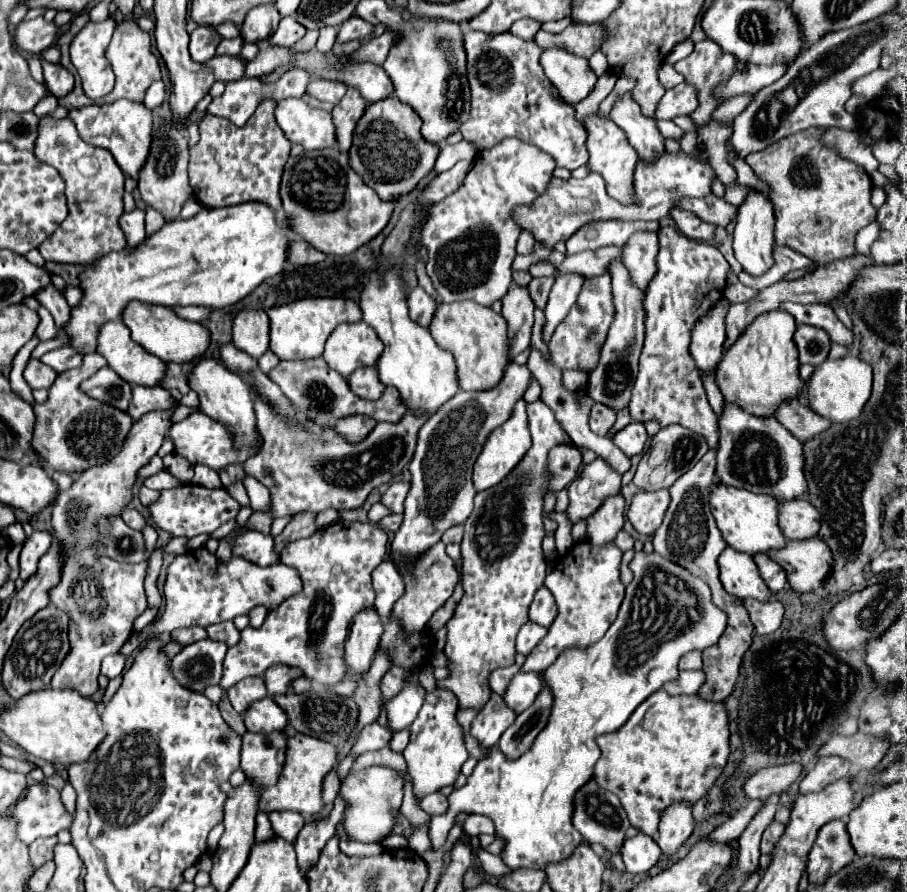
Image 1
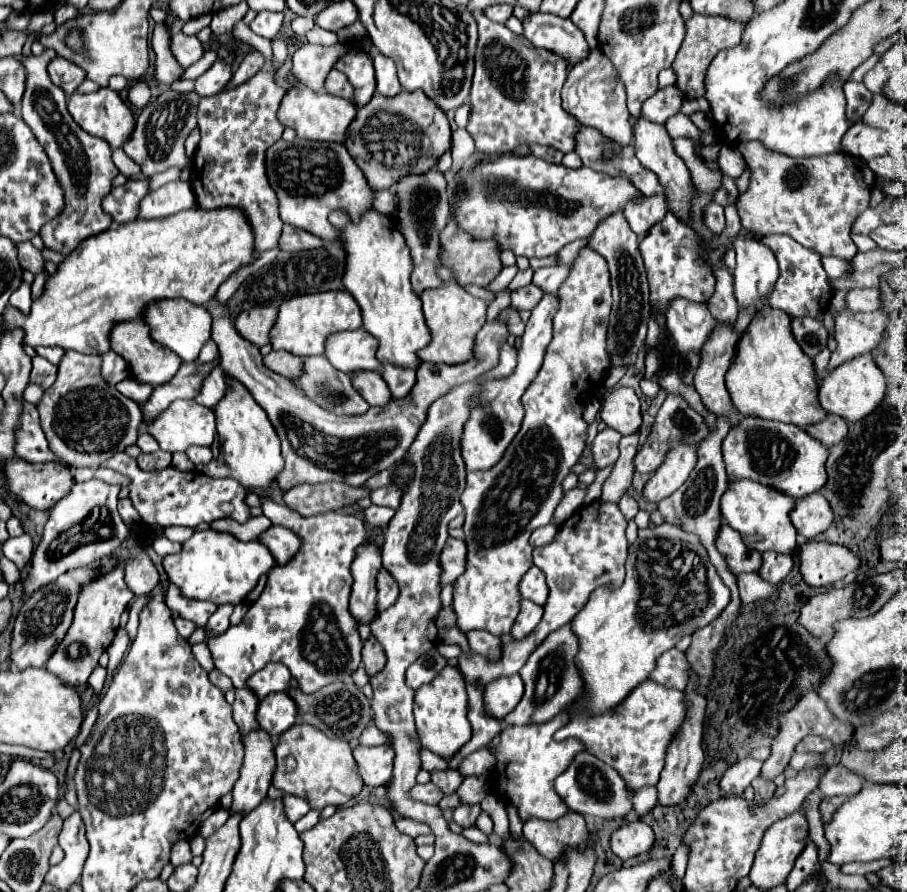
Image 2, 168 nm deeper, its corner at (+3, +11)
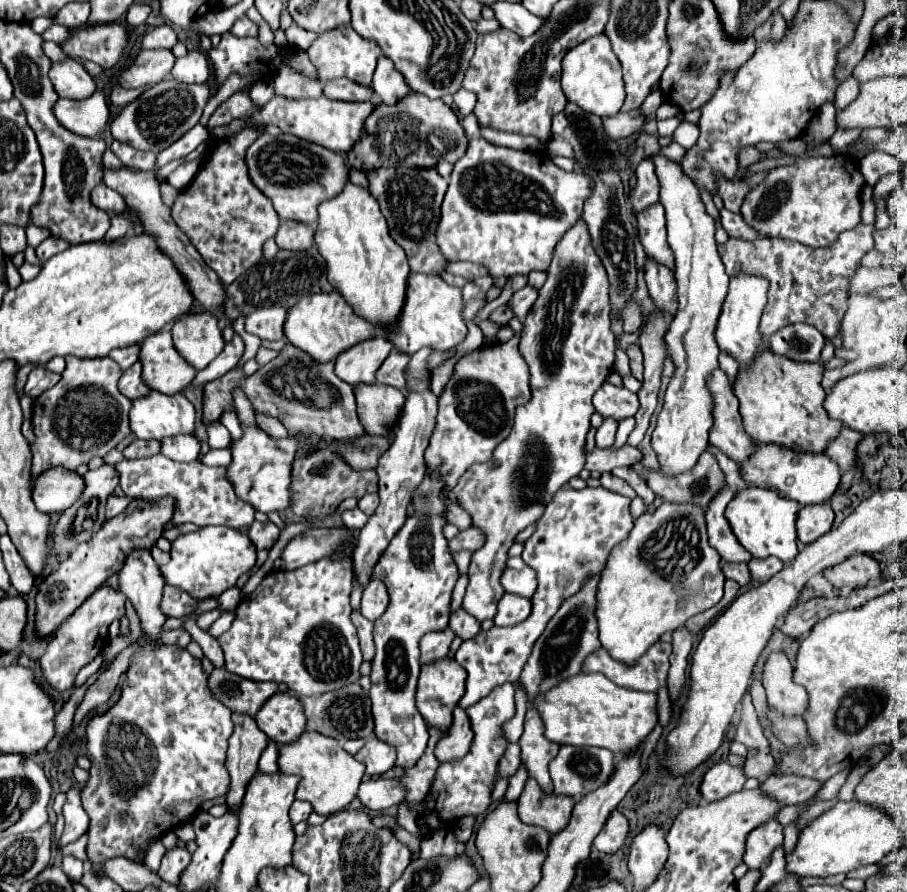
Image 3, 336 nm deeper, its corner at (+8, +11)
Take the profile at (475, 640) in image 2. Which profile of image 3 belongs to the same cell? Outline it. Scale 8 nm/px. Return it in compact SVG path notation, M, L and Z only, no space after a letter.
M460 607L456 613L450 615L450 629L462 639L472 639L480 631L480 623Z

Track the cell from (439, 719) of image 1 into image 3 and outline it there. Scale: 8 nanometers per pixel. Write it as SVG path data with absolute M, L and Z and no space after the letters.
M444 657L440 661L424 663L418 679L418 693L416 693L416 707L420 715L428 721L428 725L446 731L452 725L452 709L458 705L460 697L464 695L464 681L466 669L462 669L454 657Z

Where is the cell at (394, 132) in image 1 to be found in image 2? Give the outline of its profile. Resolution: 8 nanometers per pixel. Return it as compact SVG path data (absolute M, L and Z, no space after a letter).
M401 91L397 97L381 97L379 93L373 95L373 99L357 111L357 117L353 125L349 125L349 133L345 139L345 147L353 161L359 165L359 169L365 173L367 183L375 191L391 189L399 179L407 175L419 175L427 173L437 165L437 159L449 151L451 147L451 129L449 129L449 119L447 115L431 101L425 97L421 91Z

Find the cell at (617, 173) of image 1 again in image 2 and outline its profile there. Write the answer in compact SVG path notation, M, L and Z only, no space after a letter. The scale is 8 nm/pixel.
M593 49L585 61L569 69L567 81L563 85L563 109L571 113L581 125L599 129L603 137L607 137L609 141L621 147L629 145L633 139L631 123L629 123L629 109L625 105L623 83L619 81L615 67L601 53L601 49Z

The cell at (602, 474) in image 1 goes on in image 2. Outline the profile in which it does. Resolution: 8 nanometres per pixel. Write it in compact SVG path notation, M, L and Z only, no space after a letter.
M605 429L601 433L597 433L595 441L591 443L591 455L593 455L593 465L595 465L595 471L599 469L605 469L609 465L615 465L617 457L619 457L619 439L621 439L621 433L617 433L615 429Z

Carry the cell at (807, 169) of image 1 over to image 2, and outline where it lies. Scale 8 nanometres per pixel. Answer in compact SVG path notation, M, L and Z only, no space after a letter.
M739 141L737 149L745 157L747 167L751 169L749 189L739 197L737 213L741 225L757 235L783 233L799 241L801 245L813 249L819 255L833 255L839 259L851 259L857 253L855 243L851 241L851 227L855 219L869 207L871 189L875 185L875 173L859 157L849 157L847 153L833 153L821 157L785 157L783 153L773 153L765 149L761 141Z

